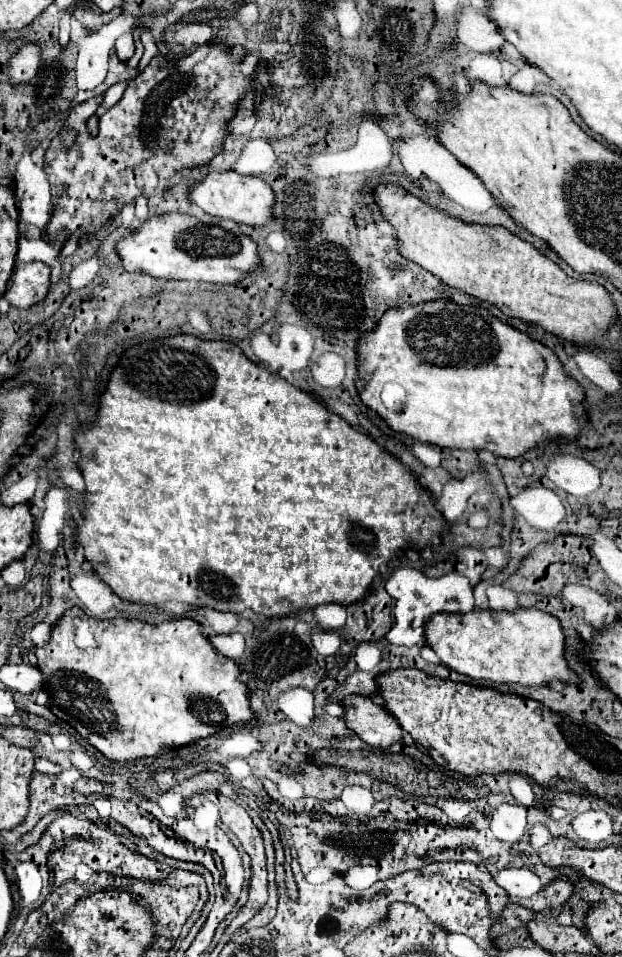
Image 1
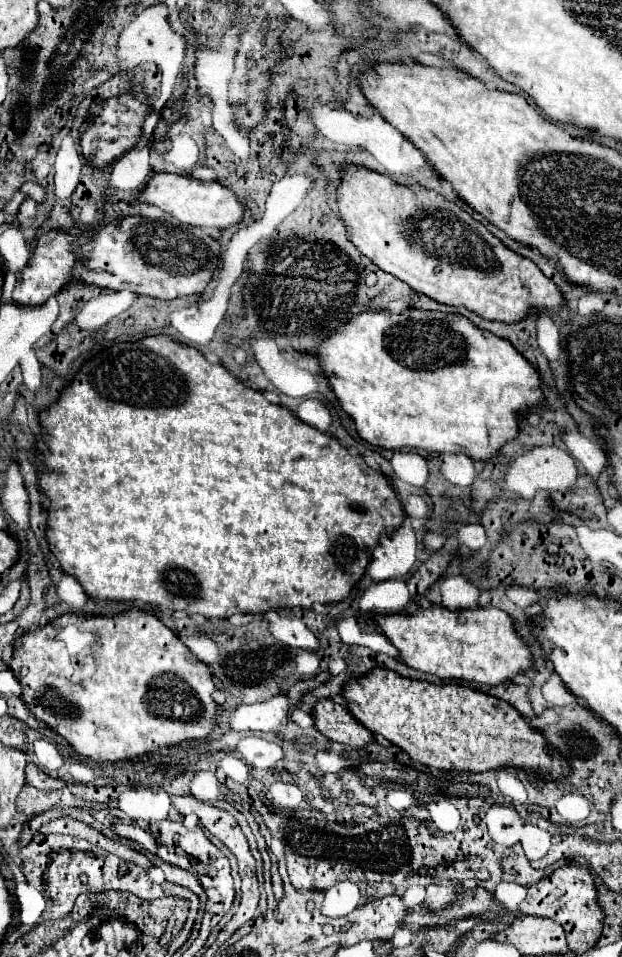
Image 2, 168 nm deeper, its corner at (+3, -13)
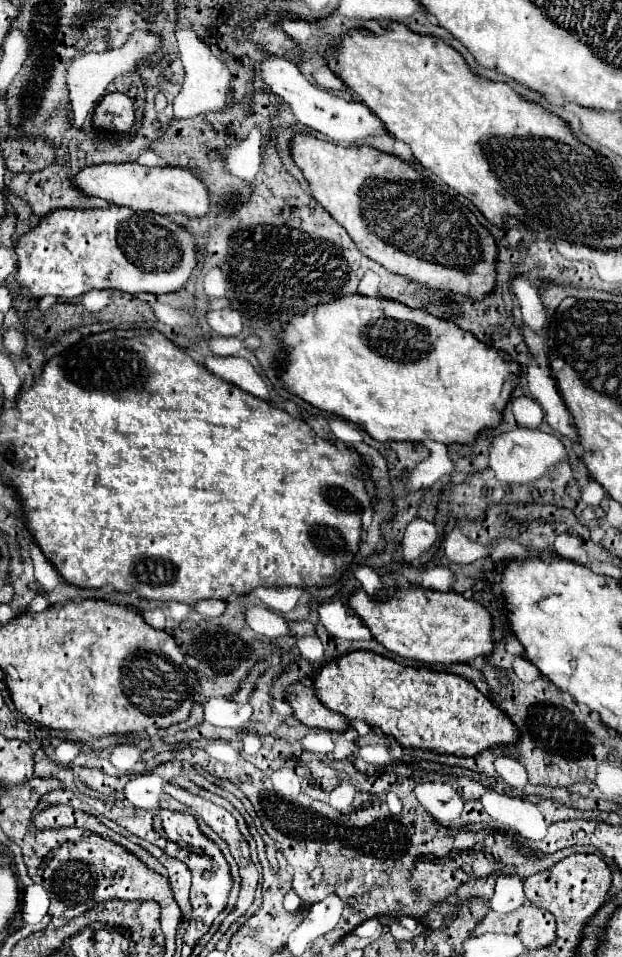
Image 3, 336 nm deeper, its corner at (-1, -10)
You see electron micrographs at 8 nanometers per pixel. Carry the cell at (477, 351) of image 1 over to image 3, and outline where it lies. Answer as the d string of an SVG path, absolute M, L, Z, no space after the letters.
M349 295L343 299L335 299L331 303L321 303L315 305L299 315L295 315L291 321L285 323L283 333L281 333L281 341L283 341L283 349L285 349L285 361L281 365L281 373L279 379L283 383L283 387L301 397L303 401L311 403L313 407L321 409L321 411L329 411L335 413L359 427L363 427L373 439L377 441L425 441L425 439L433 439L445 445L451 443L473 443L479 435L479 431L487 429L487 427L497 427L503 419L503 409L509 401L509 395L513 391L513 387L519 383L519 365L513 361L505 361L493 347L477 341L471 333L455 327L455 323L451 321L443 321L439 317L427 315L425 311L419 309L411 309L405 307L403 303L397 301L389 301L389 299L379 299L379 297L365 297L365 295Z

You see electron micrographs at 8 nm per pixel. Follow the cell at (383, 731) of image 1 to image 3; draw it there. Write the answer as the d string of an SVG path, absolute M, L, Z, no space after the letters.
M301 683L289 685L285 689L285 699L293 711L293 717L307 727L317 727L337 733L343 733L349 727L343 715L333 713L317 699L311 685L301 685Z

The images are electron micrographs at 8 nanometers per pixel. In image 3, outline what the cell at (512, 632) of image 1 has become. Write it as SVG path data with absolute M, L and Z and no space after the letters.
M397 587L397 591L393 593L393 597L383 599L375 599L371 595L367 595L363 589L353 591L353 595L349 597L349 607L357 613L357 617L371 629L373 637L391 653L403 657L403 659L413 659L413 661L421 661L421 663L465 663L467 659L473 657L485 657L493 651L493 637L491 637L491 615L485 607L481 607L477 601L473 599L465 599L459 593L453 591L431 591L431 589L423 589L423 587Z

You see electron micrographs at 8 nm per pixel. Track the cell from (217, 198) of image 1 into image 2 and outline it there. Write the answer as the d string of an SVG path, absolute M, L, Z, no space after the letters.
M155 174L149 180L147 188L141 192L141 202L153 204L175 216L179 222L199 228L219 228L219 230L233 228L241 224L245 216L245 206L231 188L219 182L203 182L191 176L177 176L177 174Z

